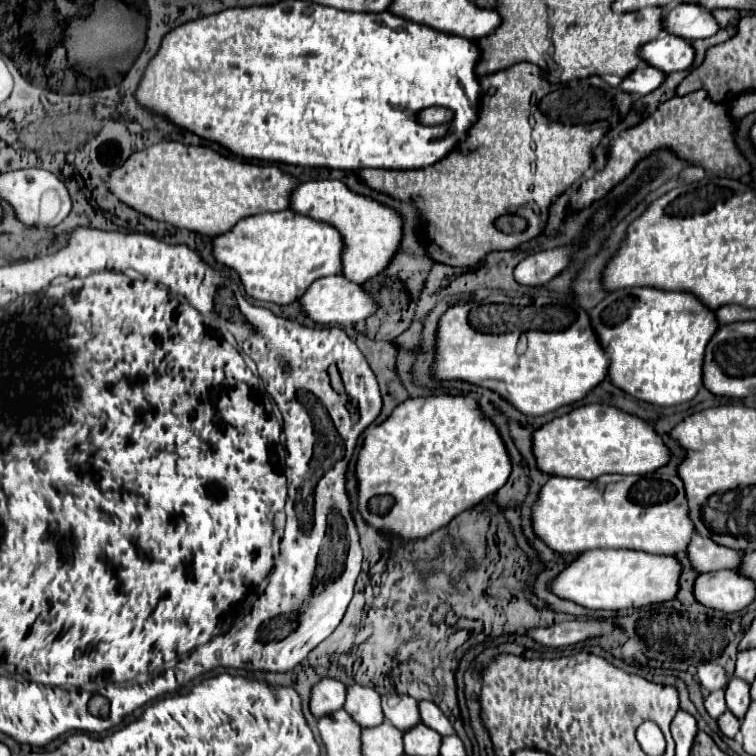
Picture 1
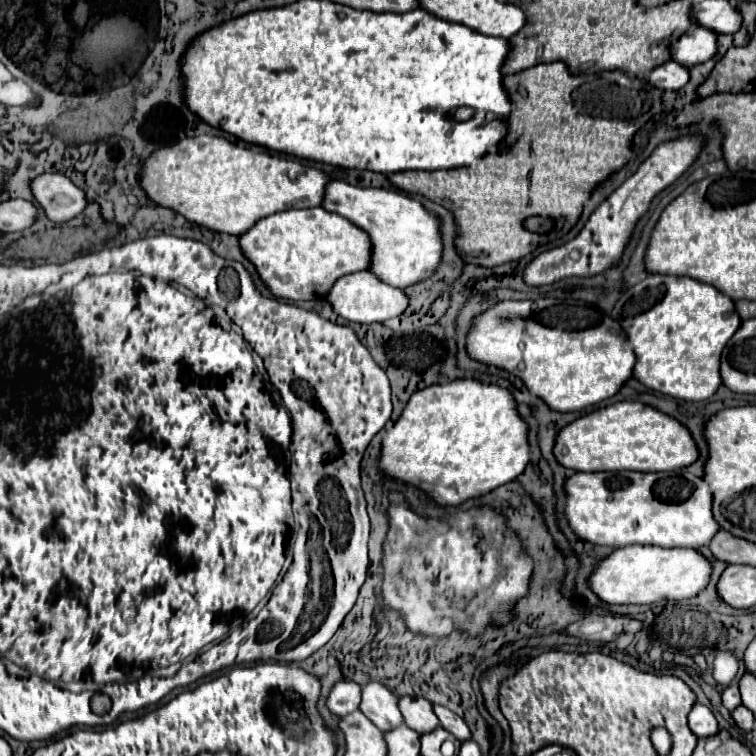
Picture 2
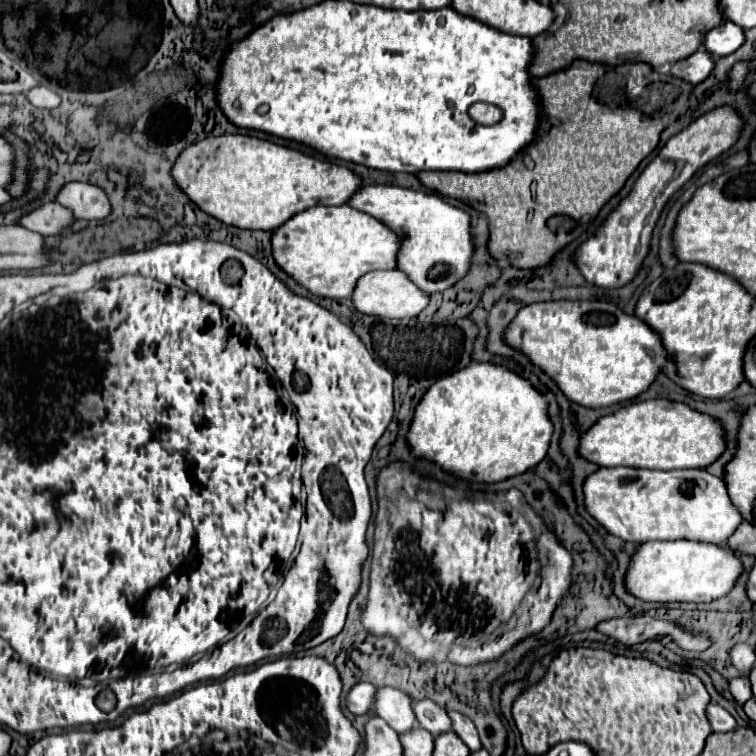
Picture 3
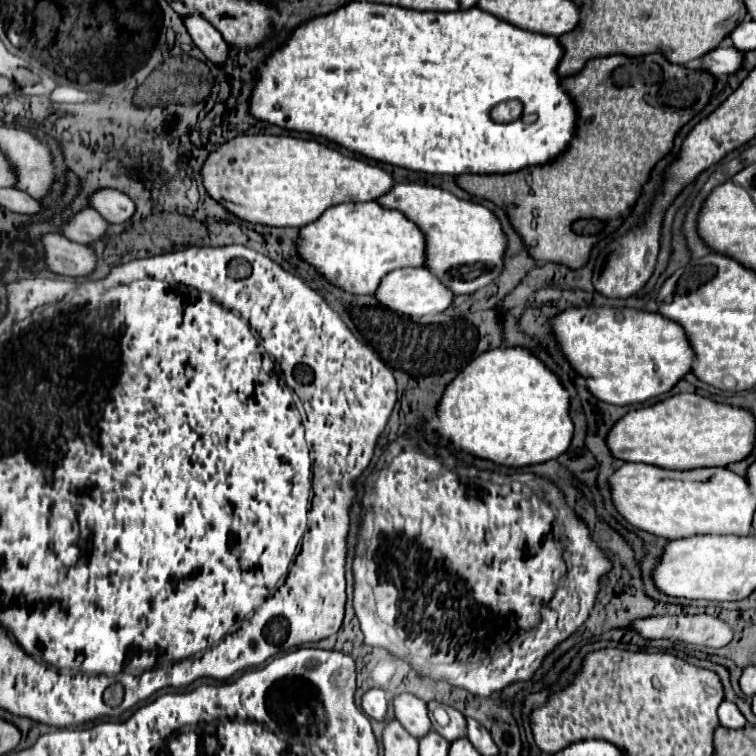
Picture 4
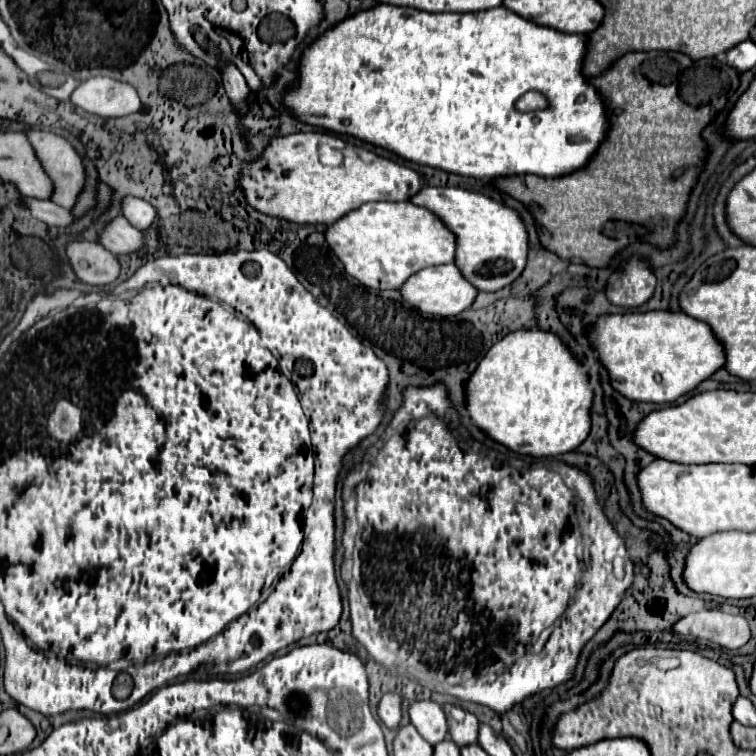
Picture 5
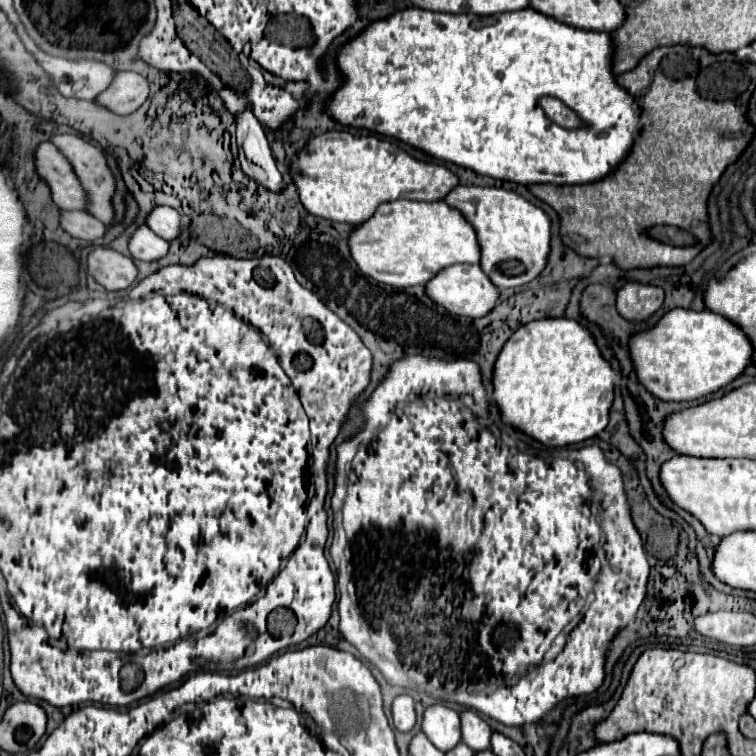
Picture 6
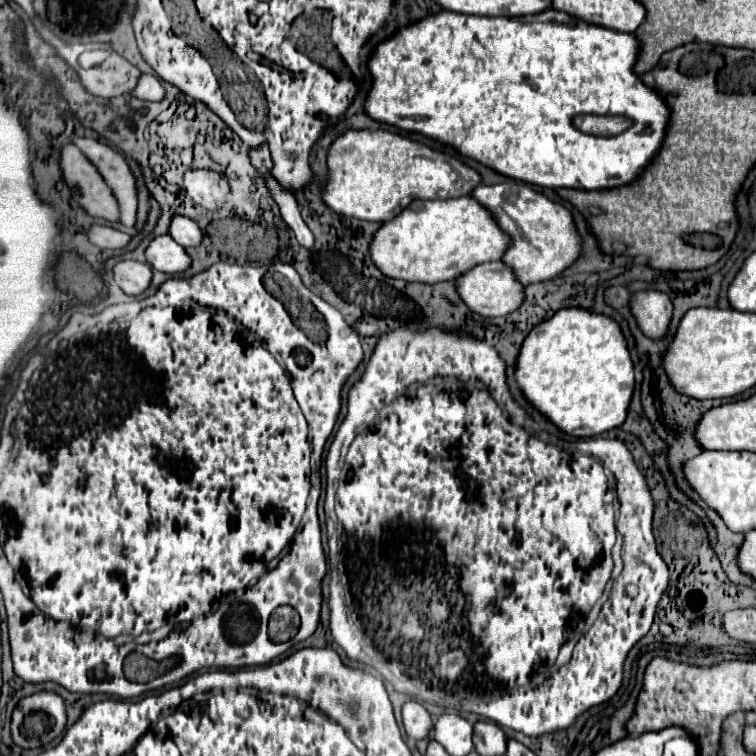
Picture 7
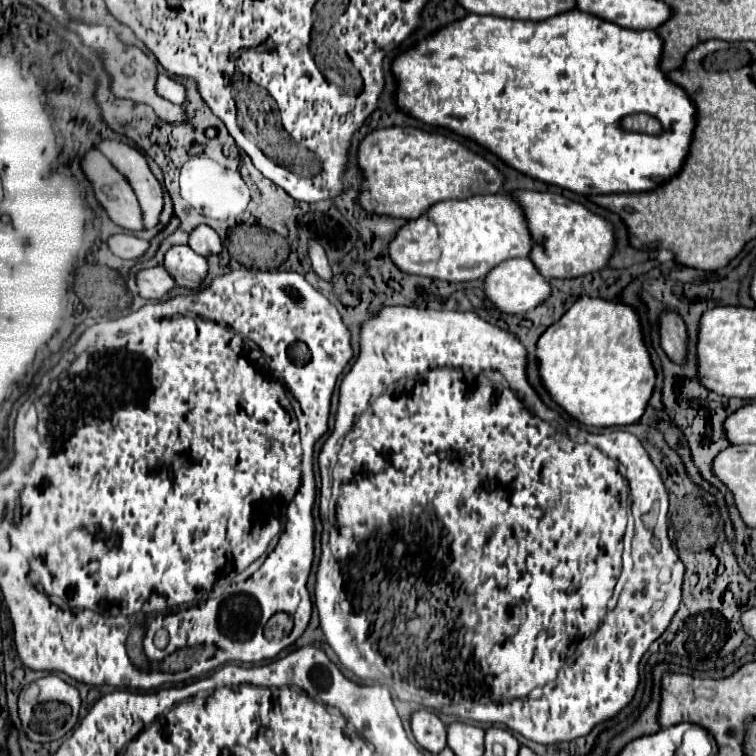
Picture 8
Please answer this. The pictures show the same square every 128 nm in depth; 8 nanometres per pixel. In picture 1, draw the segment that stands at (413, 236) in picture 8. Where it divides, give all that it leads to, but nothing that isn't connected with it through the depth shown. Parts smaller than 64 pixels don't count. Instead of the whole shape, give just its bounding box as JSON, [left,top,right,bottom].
[214,210,344,304]

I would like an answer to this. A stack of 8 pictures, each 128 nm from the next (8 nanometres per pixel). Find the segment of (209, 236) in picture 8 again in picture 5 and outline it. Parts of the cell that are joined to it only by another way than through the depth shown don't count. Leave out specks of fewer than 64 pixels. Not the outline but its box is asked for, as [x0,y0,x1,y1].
[124,196,158,230]

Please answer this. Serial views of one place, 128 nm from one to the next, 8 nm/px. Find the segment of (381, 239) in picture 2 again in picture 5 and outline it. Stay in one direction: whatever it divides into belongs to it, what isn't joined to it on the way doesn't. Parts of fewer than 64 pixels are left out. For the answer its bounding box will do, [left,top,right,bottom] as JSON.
[410,188,530,292]

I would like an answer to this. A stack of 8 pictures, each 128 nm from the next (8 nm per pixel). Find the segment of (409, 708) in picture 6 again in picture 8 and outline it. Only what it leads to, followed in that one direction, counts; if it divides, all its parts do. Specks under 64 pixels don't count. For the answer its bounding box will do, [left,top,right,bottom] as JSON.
[412,708,446,754]

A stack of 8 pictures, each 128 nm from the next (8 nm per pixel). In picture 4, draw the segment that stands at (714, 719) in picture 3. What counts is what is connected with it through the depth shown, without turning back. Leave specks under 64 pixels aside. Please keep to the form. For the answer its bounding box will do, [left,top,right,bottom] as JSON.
[718,700,746,728]

